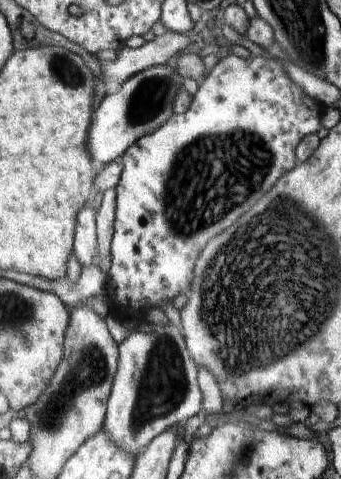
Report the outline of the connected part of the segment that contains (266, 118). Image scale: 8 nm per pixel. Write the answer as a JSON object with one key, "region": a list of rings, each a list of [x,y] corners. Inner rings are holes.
{"region":[[[232,53],[221,58],[219,62],[207,72],[204,81],[199,85],[197,92],[192,96],[189,109],[183,114],[171,115],[155,132],[148,133],[132,144],[121,158],[122,173],[115,186],[115,224],[113,224],[113,238],[110,244],[110,267],[107,271],[107,290],[111,290],[112,298],[117,304],[123,303],[135,315],[142,314],[145,308],[158,308],[170,305],[174,298],[180,294],[187,295],[191,290],[194,266],[199,252],[203,250],[205,242],[223,232],[231,226],[243,212],[247,212],[269,188],[277,182],[277,178],[289,172],[295,166],[295,152],[297,145],[309,134],[316,133],[321,128],[321,118],[324,107],[309,97],[297,84],[289,80],[283,66],[277,59],[267,56],[249,56],[242,58]]]}

